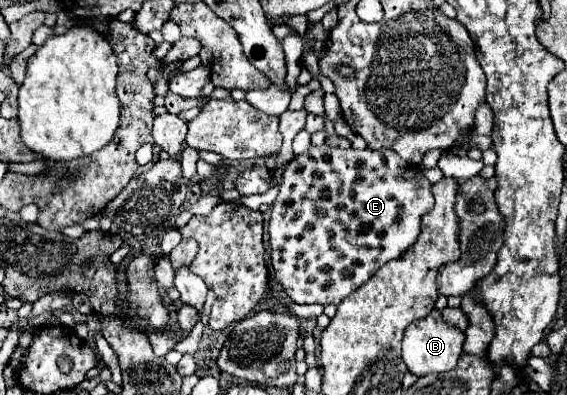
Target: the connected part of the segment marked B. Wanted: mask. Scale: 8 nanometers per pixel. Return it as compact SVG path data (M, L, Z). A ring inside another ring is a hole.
M433 309L425 319L415 321L407 327L405 337L403 337L403 361L405 361L407 369L417 377L423 377L429 373L449 371L457 365L457 361L461 357L463 341L465 341L465 335L457 327L443 323L441 311Z

